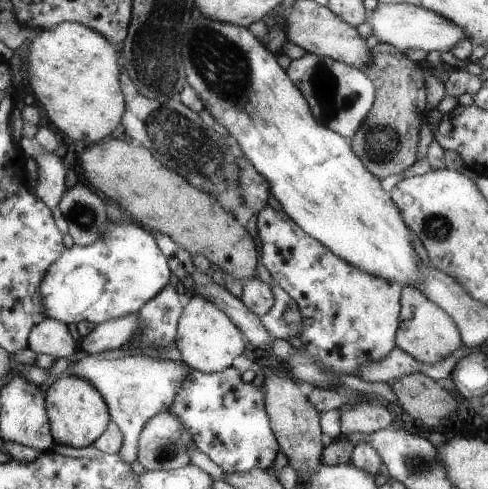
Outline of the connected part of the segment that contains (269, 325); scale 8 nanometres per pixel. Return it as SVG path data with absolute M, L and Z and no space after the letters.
M278 284L272 287L272 294L274 305L260 317L264 328L274 339L282 338L288 341L294 337L300 338L303 318L298 304Z

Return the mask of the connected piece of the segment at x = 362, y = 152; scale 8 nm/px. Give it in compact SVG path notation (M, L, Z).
M378 42L374 46L373 59L370 64L366 64L363 71L366 76L373 80L376 85L376 102L368 114L365 123L362 124L357 134L351 137L353 151L364 161L366 168L374 176L386 178L386 176L400 174L408 166L412 166L418 160L418 130L422 124L422 116L426 112L426 82L422 70L418 68L418 63L410 60L405 52L394 48L384 42Z

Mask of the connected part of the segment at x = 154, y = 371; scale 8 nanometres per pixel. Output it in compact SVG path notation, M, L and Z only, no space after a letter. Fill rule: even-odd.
M86 354L85 358L73 360L65 372L85 377L100 390L109 404L109 412L114 424L120 427L123 434L122 448L118 456L131 466L138 458L139 436L144 425L154 415L168 411L172 402L176 400L176 394L182 388L184 378L188 378L192 368L180 361L146 355L129 355L107 360L98 358L96 354Z

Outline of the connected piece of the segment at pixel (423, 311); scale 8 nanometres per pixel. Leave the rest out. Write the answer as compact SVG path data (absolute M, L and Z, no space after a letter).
M406 286L401 292L400 317L401 324L396 336L397 347L424 364L436 364L463 346L458 327L448 316L446 309L434 304L416 287Z

